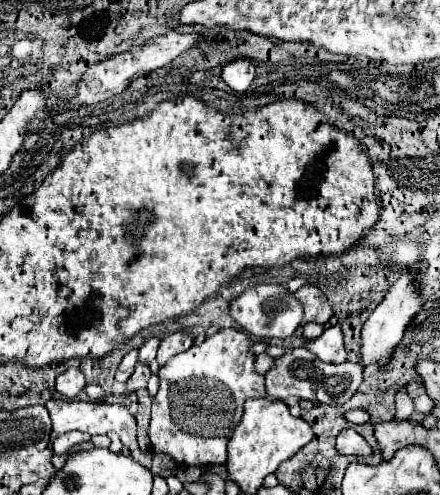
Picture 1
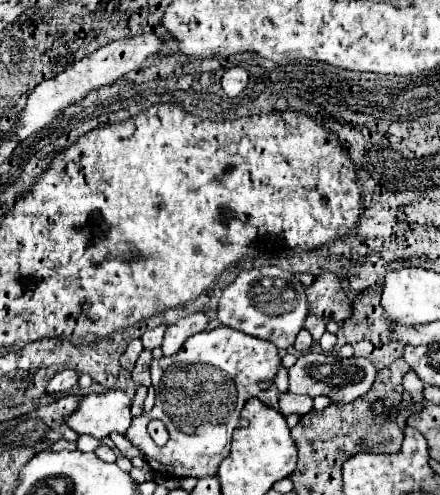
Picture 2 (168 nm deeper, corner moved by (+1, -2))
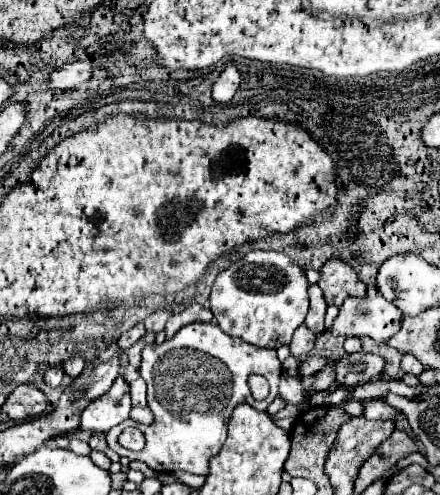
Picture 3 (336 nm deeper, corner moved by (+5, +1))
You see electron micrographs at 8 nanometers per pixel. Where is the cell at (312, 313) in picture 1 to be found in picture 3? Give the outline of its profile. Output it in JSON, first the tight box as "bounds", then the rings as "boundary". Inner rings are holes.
{"bounds":[320,257,366,307],"boundary":[[[332,257],[320,269],[320,289],[324,291],[324,299],[328,305],[340,307],[344,297],[364,297],[366,285],[360,281],[354,267]]]}

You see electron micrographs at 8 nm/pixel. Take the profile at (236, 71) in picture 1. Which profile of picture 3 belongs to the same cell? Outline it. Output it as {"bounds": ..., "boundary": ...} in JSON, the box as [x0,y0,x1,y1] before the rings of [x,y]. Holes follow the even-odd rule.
{"bounds":[212,65,240,103],"boundary":[[[228,65],[212,87],[212,99],[216,103],[228,103],[240,85],[240,73],[234,65]]]}

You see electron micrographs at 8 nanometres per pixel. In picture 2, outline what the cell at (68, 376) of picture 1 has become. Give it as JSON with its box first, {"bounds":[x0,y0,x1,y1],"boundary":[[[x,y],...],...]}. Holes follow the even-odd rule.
{"bounds":[46,370,80,394],"boundary":[[[64,370],[64,372],[56,374],[56,376],[48,382],[46,392],[48,392],[48,394],[68,392],[68,390],[72,390],[72,388],[78,384],[78,376],[80,376],[80,374],[74,372],[74,370]]]}

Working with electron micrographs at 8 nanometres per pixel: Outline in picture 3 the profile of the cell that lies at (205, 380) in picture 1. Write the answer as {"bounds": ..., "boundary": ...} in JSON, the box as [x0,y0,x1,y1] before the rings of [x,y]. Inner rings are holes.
{"bounds":[106,323,282,475],"boundary":[[[192,323],[182,327],[172,339],[164,343],[152,343],[142,349],[140,377],[148,385],[148,407],[154,413],[154,423],[150,427],[138,425],[146,437],[142,451],[134,453],[118,443],[118,435],[126,427],[134,427],[134,421],[112,427],[106,437],[108,445],[120,457],[136,459],[146,463],[156,473],[172,473],[176,469],[206,475],[208,459],[214,457],[226,441],[226,421],[236,405],[248,403],[258,411],[278,397],[278,379],[282,375],[282,365],[274,349],[262,349],[248,345],[238,337],[226,335],[216,323]],[[250,375],[266,377],[270,385],[270,395],[266,401],[256,401],[248,387]]]}

